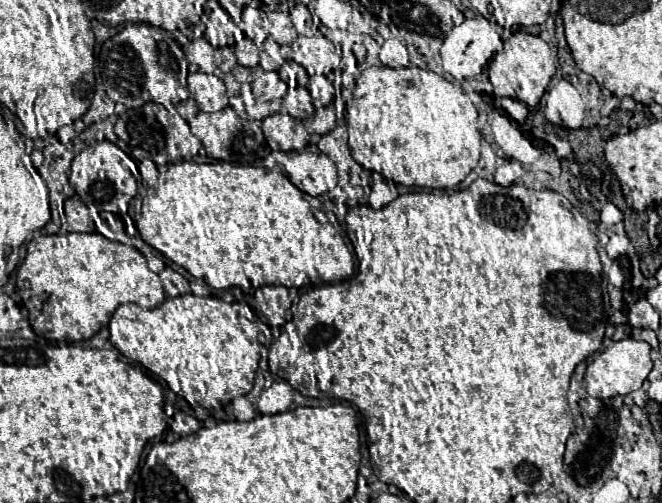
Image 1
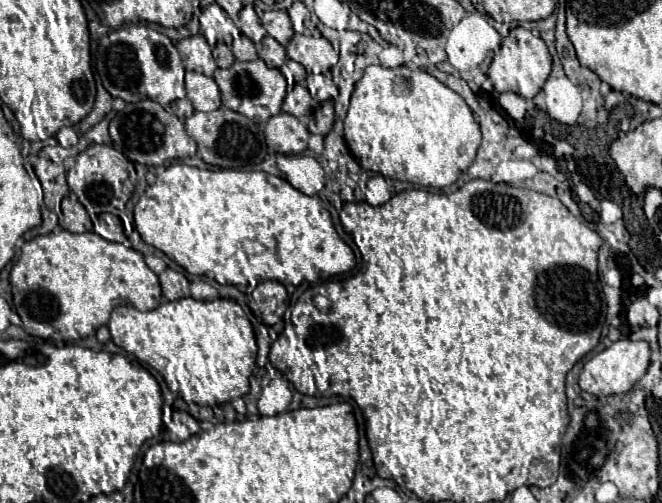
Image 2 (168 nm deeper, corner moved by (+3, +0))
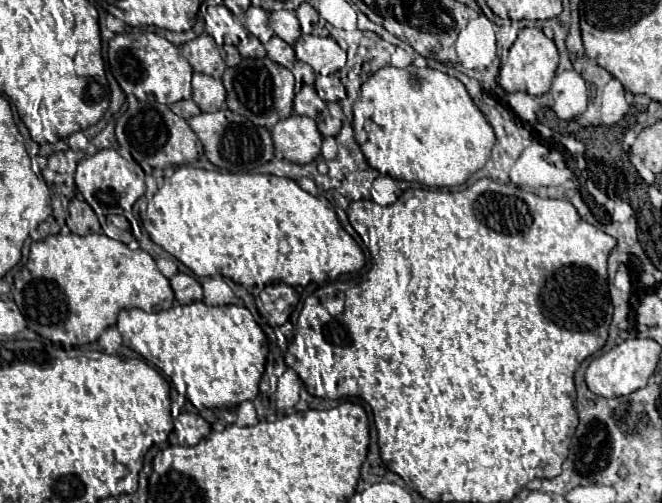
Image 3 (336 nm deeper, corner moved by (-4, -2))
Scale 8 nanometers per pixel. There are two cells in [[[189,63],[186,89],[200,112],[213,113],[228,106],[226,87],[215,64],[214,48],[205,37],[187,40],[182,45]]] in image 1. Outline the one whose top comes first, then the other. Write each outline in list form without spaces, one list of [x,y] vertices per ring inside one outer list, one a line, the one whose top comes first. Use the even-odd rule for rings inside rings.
[[[205,37],[185,41],[182,45],[182,51],[185,55],[185,61],[189,63],[188,71],[220,75],[220,71],[215,64],[215,50]]]
[[[189,72],[186,89],[200,112],[213,113],[228,106],[226,87],[221,75]]]

